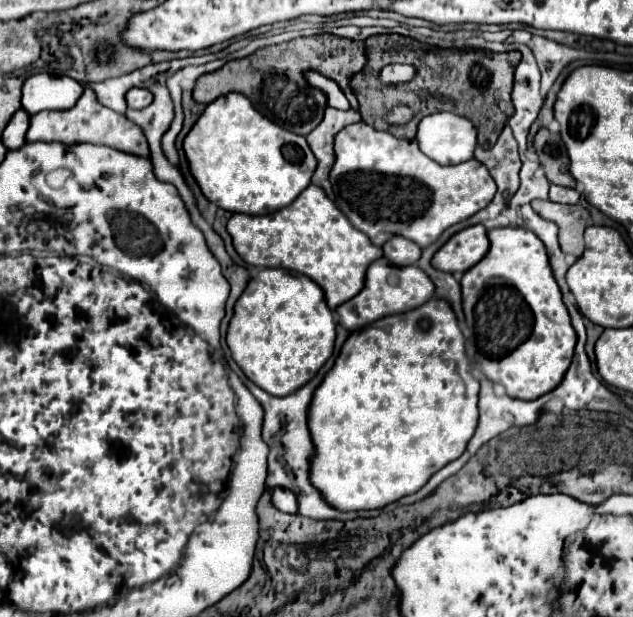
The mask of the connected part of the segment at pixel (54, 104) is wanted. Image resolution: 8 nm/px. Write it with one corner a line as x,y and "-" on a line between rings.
39,73
31,75
25,81
21,105
29,115
35,115
39,111
67,111
73,109
81,93
83,85
79,85
71,77

